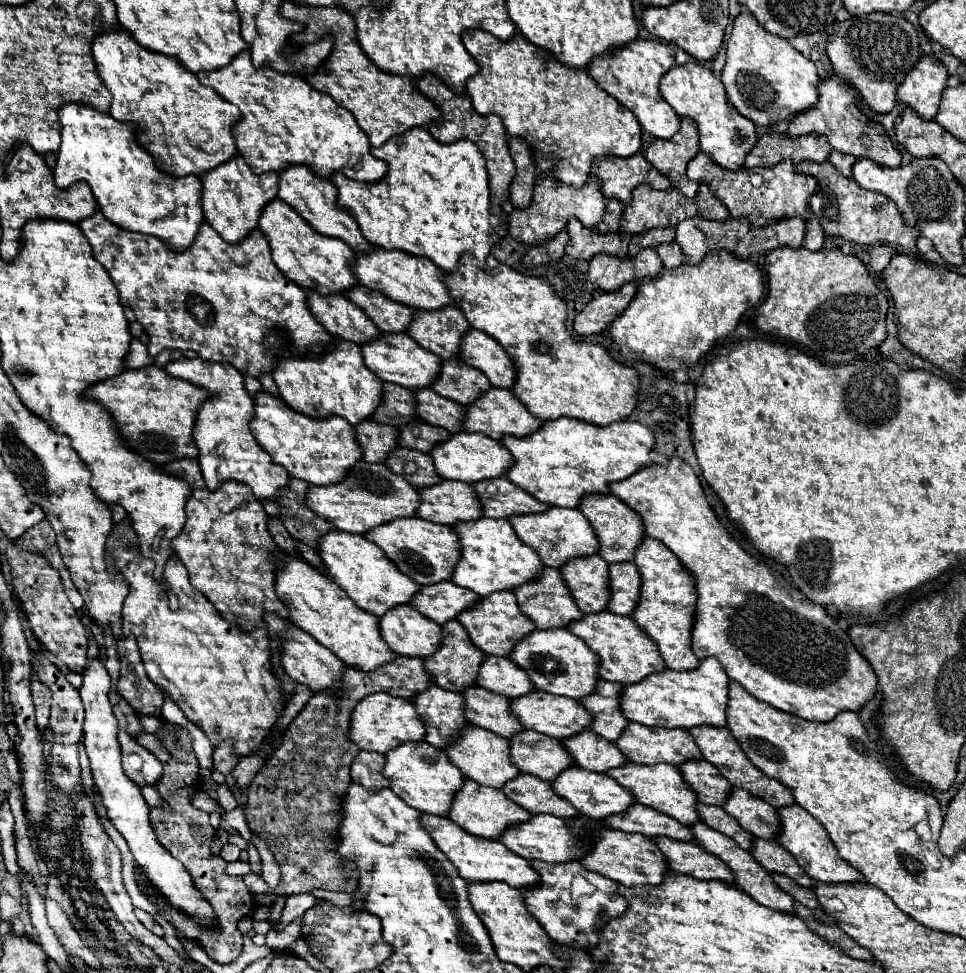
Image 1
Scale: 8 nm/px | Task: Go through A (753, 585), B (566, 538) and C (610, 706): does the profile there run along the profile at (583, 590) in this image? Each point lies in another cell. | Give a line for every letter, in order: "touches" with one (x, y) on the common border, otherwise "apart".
A: apart
B: touches (577, 556)
C: apart

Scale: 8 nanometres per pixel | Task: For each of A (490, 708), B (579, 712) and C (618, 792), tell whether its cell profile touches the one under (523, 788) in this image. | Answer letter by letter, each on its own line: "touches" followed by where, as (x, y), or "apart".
A: apart
B: apart
C: touches (564, 798)

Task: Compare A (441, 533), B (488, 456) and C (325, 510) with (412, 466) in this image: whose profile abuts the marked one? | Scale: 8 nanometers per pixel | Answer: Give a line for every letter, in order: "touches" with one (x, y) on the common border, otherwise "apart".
A: apart
B: touches (434, 466)
C: touches (401, 476)

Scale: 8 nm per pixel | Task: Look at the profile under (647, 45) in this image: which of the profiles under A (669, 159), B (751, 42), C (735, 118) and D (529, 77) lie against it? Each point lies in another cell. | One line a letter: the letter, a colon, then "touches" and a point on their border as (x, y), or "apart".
A: touches (674, 134)
B: apart
C: touches (663, 96)
D: touches (615, 99)

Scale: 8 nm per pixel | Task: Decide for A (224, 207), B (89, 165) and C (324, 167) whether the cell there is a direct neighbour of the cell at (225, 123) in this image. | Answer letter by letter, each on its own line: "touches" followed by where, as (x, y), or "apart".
A: touches (218, 164)
B: touches (148, 150)
C: touches (229, 102)

